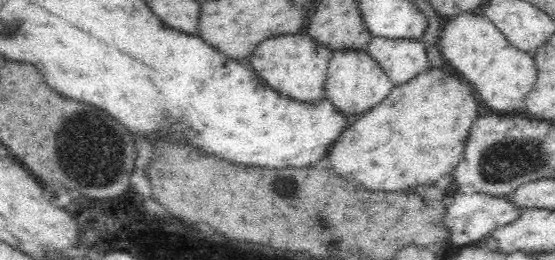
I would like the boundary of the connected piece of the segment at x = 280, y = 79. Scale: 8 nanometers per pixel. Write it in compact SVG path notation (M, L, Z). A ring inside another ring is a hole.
M286 34L271 37L256 45L249 57L252 68L266 85L282 97L298 102L316 103L323 100L324 86L332 52L328 47L312 41L308 34Z

